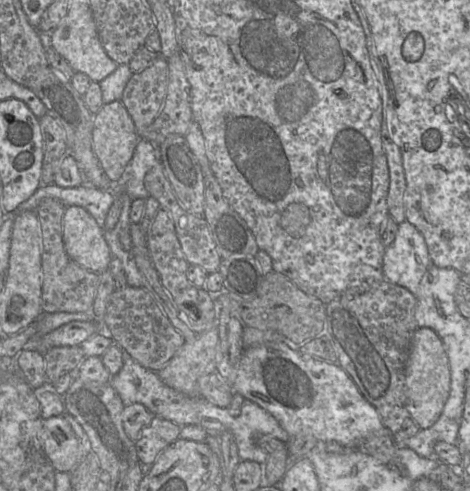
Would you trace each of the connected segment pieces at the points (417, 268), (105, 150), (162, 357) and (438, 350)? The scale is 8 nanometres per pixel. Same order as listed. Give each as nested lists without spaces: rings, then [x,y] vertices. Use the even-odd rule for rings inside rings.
[[[407,220],[398,224],[395,240],[385,249],[384,280],[405,287],[416,296],[420,281],[431,264],[424,237]]]
[[[121,101],[104,104],[93,117],[92,148],[111,182],[118,181],[131,161],[140,137]]]
[[[127,286],[115,290],[108,299],[102,321],[114,344],[141,366],[154,372],[161,370],[185,344],[184,337],[172,325],[152,294],[143,287]]]
[[[428,327],[413,333],[405,364],[405,395],[409,417],[421,429],[430,428],[440,417],[451,388],[451,372],[447,353],[438,334]]]

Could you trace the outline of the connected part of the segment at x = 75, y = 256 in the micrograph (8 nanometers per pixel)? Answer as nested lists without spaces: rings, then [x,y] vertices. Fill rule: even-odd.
[[[68,206],[62,220],[63,241],[69,257],[87,270],[101,274],[107,270],[111,252],[104,240],[102,229],[94,217],[80,206]]]

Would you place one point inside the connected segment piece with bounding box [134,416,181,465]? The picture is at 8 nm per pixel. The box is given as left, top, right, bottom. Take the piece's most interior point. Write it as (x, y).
(160, 433)

